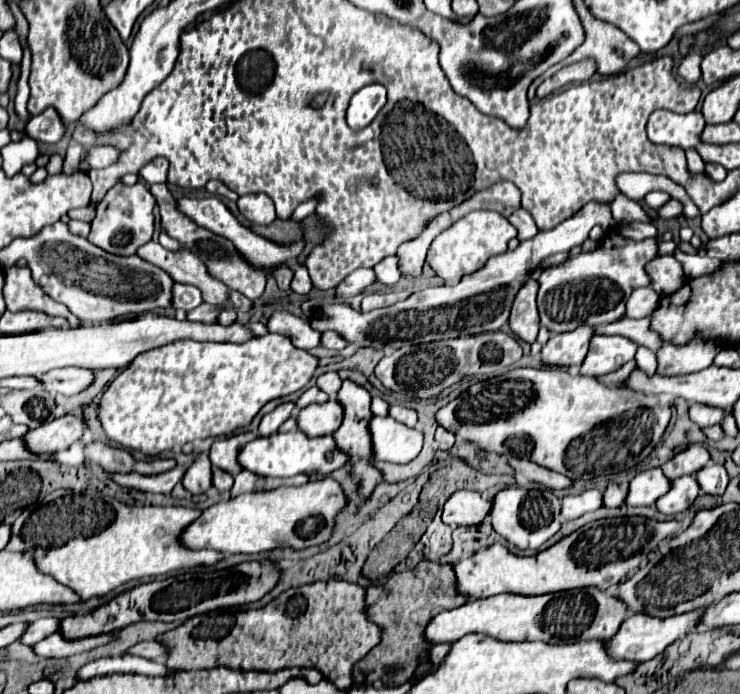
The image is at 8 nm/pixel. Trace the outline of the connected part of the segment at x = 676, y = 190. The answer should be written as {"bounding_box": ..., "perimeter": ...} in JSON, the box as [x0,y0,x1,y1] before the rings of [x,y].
{"bounding_box":[616,173,700,219],"perimeter":[[[624,173],[624,175],[618,175],[616,183],[618,183],[618,189],[620,189],[626,197],[630,197],[630,199],[634,199],[634,201],[644,199],[644,195],[650,193],[650,191],[662,189],[662,191],[670,193],[674,199],[678,199],[678,201],[684,203],[684,215],[686,215],[688,219],[690,219],[692,215],[700,215],[698,207],[694,207],[692,199],[686,195],[686,191],[684,191],[678,183],[674,183],[672,179],[666,179],[664,175]]]}

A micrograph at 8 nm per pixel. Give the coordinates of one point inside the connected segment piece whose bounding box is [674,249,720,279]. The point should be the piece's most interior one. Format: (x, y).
(694, 265)

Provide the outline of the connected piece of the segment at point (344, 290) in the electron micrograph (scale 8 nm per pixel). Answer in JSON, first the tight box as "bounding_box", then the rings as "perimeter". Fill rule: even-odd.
{"bounding_box":[336,268,376,299],"perimeter":[[[359,268],[352,272],[338,287],[336,287],[336,297],[347,299],[361,293],[367,286],[371,285],[376,279],[373,269]]]}

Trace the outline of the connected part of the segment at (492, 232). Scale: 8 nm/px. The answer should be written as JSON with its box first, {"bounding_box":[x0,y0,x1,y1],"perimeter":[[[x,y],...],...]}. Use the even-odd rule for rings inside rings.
{"bounding_box":[426,211,516,285],"perimeter":[[[474,211],[456,221],[432,241],[426,263],[440,279],[444,279],[446,285],[454,285],[460,281],[460,277],[482,269],[490,257],[504,253],[512,237],[516,237],[516,229],[504,215],[494,211]]]}

